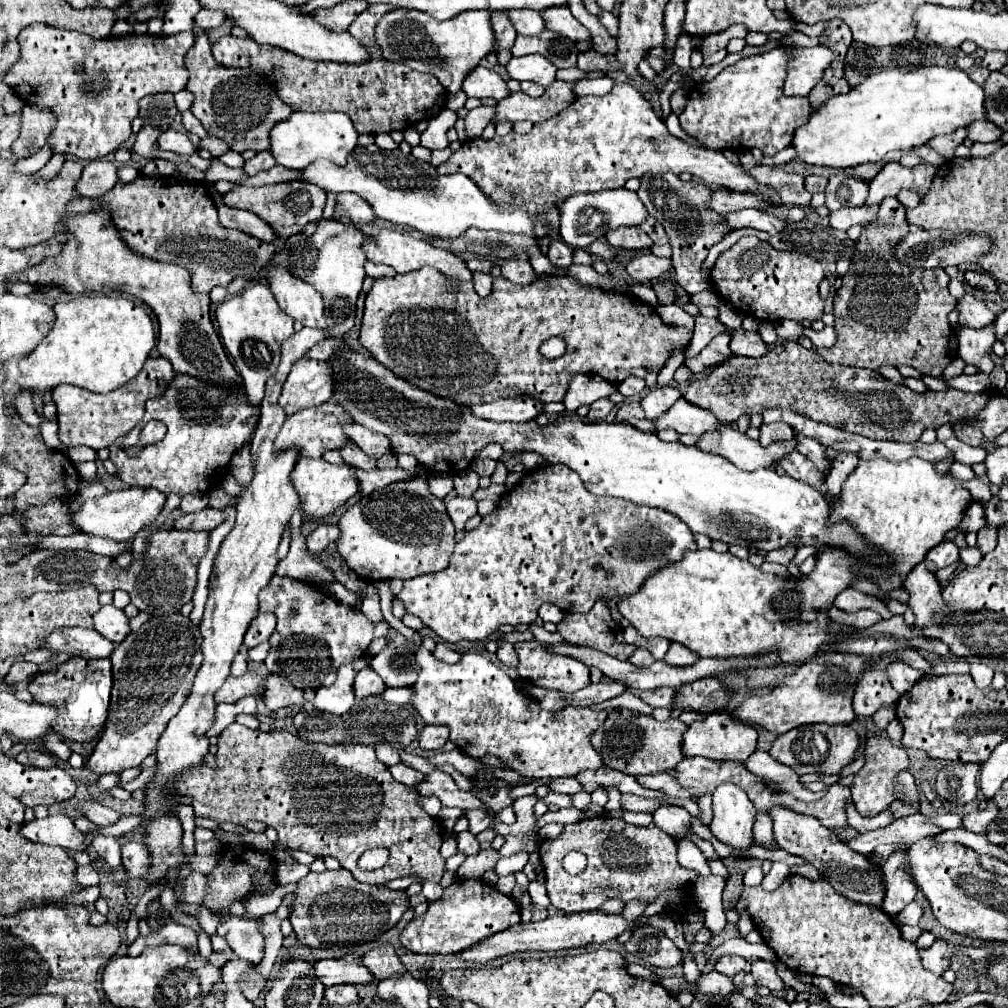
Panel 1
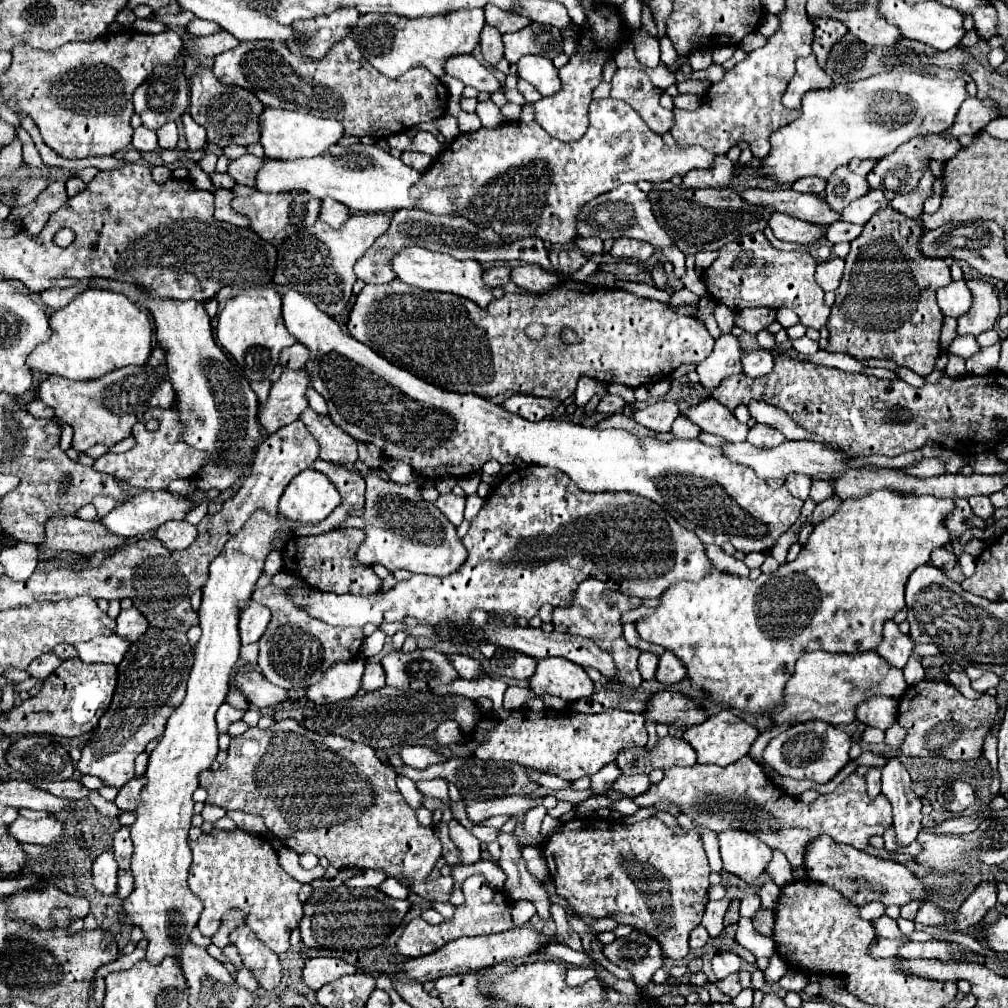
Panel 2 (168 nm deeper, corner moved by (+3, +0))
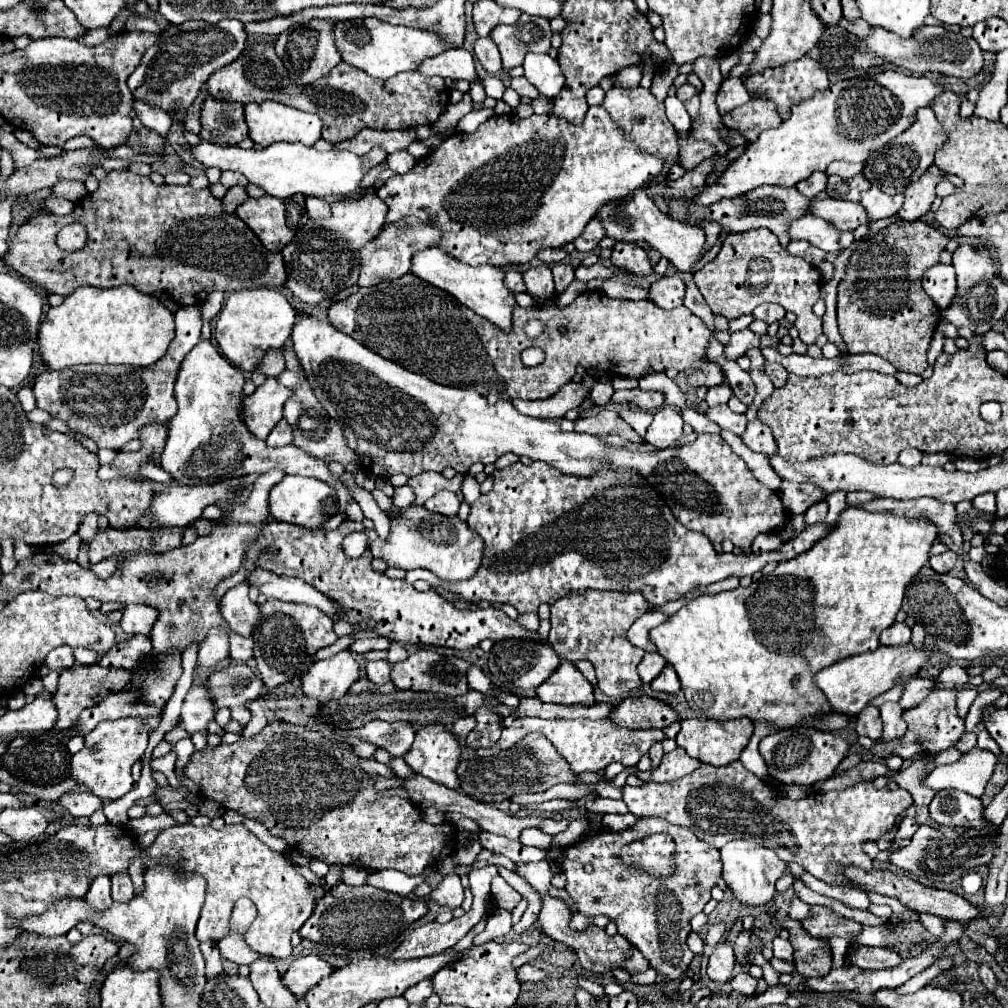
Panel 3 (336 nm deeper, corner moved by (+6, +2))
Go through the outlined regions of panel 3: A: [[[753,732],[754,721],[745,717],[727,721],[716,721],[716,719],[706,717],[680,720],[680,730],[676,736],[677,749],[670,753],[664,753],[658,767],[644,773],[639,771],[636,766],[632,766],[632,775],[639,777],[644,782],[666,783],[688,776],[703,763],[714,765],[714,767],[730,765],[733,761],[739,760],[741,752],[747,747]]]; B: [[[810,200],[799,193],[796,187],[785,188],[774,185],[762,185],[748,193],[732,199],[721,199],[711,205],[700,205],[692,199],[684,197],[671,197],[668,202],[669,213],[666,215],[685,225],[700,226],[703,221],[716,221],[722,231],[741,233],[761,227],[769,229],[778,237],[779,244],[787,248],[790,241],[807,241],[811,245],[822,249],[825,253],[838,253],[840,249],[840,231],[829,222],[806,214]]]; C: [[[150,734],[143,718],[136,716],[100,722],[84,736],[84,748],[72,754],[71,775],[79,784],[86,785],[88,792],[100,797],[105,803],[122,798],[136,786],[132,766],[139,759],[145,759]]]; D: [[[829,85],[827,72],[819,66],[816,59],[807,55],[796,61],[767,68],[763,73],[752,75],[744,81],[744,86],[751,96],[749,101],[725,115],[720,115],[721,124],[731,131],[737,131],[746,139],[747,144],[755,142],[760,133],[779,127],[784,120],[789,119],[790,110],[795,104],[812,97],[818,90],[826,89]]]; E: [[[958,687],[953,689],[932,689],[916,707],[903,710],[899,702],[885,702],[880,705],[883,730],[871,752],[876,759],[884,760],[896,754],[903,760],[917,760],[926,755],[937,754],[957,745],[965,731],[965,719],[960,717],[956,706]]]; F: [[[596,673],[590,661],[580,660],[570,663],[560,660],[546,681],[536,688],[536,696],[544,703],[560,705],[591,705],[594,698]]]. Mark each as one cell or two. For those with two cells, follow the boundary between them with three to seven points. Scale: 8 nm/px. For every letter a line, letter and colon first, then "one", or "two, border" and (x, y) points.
A: two, border (677, 746), (680, 746), (702, 763)
B: two, border (805, 214), (799, 216), (789, 225), (787, 234), (790, 240)
C: one
D: two, border (750, 94), (759, 93), (769, 98), (776, 106), (776, 111), (783, 120)
E: two, border (904, 710), (901, 717), (907, 727), (902, 736), (888, 741), (880, 740)
F: two, border (574, 663), (574, 666), (592, 686)

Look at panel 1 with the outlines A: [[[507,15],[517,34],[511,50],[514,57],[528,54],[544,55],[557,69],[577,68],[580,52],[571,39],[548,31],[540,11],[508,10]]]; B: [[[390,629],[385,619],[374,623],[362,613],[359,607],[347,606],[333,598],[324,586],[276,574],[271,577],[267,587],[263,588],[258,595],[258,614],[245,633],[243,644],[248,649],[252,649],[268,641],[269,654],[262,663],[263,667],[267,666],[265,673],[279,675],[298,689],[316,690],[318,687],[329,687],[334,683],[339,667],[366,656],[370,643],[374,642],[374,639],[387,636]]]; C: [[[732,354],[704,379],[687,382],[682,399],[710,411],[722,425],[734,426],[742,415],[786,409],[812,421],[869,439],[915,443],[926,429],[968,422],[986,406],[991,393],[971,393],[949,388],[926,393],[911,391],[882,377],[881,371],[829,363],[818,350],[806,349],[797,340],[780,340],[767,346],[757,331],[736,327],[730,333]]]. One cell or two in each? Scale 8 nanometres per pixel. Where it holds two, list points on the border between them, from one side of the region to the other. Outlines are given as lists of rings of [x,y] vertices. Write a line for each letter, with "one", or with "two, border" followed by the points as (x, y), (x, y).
A: two, border (546, 28), (539, 34), (517, 34)
B: two, border (258, 612), (267, 611), (275, 615), (275, 628), (268, 640)
C: two, border (768, 346), (767, 350), (759, 356), (732, 354)

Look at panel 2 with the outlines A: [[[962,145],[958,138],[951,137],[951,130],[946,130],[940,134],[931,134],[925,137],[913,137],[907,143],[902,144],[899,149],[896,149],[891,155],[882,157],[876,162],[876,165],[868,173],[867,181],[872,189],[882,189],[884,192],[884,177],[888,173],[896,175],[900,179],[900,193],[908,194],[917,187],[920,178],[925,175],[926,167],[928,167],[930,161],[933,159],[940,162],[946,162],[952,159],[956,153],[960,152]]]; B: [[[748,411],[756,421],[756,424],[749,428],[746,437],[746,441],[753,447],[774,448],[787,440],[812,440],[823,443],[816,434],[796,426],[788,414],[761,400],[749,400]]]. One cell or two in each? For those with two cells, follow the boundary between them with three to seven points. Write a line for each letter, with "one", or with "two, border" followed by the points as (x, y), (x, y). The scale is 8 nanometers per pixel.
A: one
B: two, border (756, 423), (760, 422), (774, 426), (786, 440)

